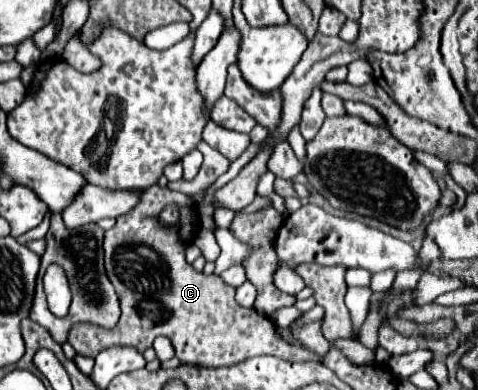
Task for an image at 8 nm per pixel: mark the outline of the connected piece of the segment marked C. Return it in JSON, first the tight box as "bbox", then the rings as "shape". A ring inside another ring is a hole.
{"bbox":[69,186,317,366],"shape":[[[159,186],[147,188],[141,202],[105,232],[105,270],[119,296],[121,318],[113,328],[89,322],[73,324],[69,342],[75,350],[95,356],[109,344],[131,344],[143,352],[157,336],[167,336],[183,364],[233,366],[255,356],[275,356],[287,362],[317,360],[315,354],[283,342],[267,316],[233,302],[233,286],[225,284],[221,276],[205,276],[185,262],[185,248],[197,230],[195,202],[189,196]],[[169,204],[179,208],[179,220],[173,226],[163,226],[159,216]]]}

